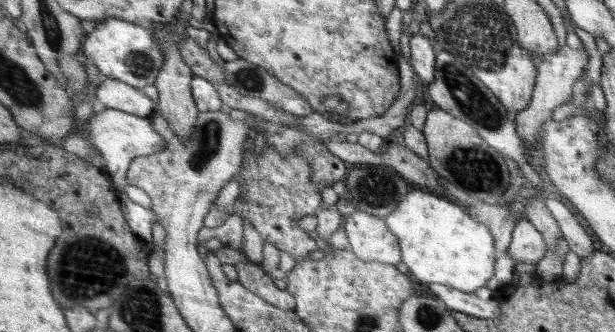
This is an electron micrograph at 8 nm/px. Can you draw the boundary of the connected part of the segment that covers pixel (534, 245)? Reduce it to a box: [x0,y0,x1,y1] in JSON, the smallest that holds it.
[506,218,546,264]

